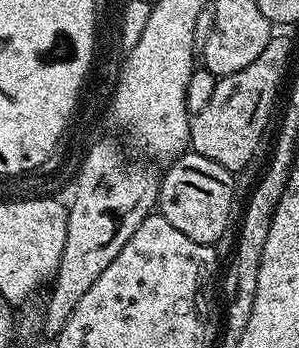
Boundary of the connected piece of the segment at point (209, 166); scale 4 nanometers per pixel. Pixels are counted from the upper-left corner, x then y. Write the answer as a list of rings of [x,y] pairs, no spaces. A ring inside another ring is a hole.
[[[183,153],[169,164],[170,167],[160,175],[158,185],[157,210],[180,233],[192,237],[192,241],[200,241],[214,245],[225,230],[231,229],[230,214],[234,211],[234,193],[236,193],[235,176],[224,165],[216,165],[216,161],[208,161],[208,157],[200,157],[193,153]]]

